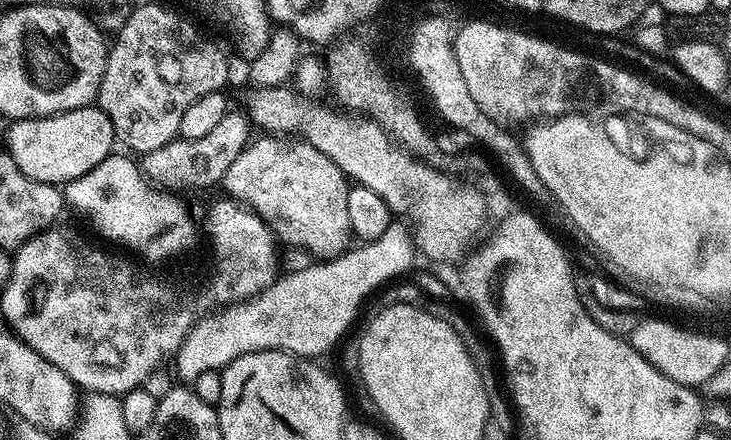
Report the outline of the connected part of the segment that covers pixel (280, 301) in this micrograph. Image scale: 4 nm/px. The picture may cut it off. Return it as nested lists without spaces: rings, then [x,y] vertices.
[[[398,222],[389,226],[382,238],[369,240],[356,247],[360,248],[349,247],[339,256],[313,262],[306,270],[281,275],[275,283],[252,299],[237,302],[198,320],[192,325],[180,349],[176,351],[174,365],[176,364],[176,376],[180,379],[177,381],[181,385],[190,386],[196,381],[198,374],[206,374],[206,370],[223,370],[242,354],[251,352],[291,352],[293,356],[320,358],[316,356],[330,351],[355,322],[364,299],[372,291],[375,293],[389,282],[403,277],[400,275],[412,264],[412,252],[414,256],[414,241],[409,229]]]

